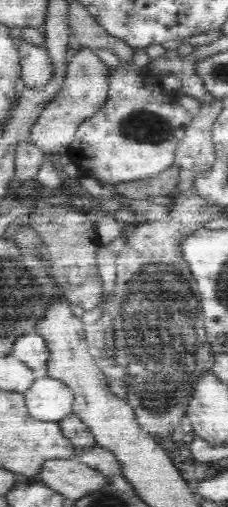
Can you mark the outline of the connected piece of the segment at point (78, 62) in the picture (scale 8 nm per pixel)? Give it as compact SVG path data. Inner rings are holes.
M82 47L73 53L73 57L67 64L66 78L62 88L57 96L42 109L36 122L32 125L28 136L29 141L45 152L47 157L51 154L68 153L79 124L96 114L108 99L111 70L98 60L98 56L89 47Z

